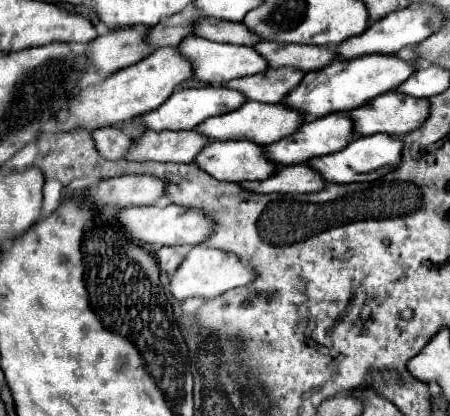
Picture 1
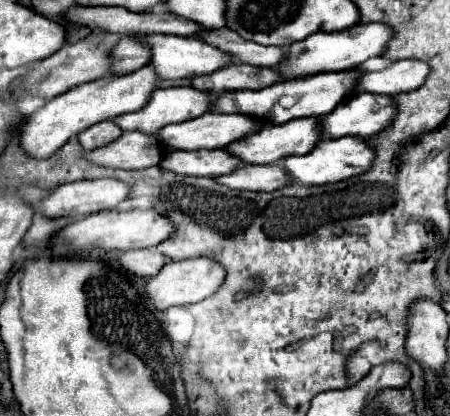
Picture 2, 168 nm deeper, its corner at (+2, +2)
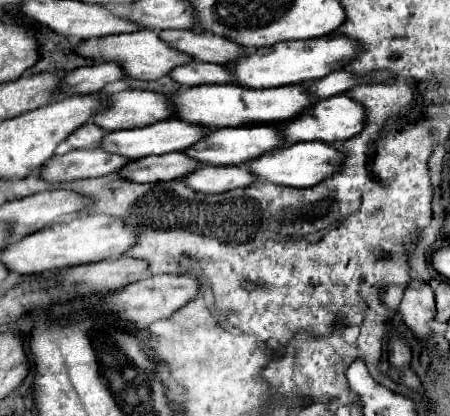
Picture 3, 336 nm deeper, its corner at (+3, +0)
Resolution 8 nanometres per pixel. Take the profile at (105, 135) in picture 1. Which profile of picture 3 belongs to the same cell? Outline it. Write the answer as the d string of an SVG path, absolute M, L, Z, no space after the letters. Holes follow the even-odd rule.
M89 122L85 126L81 126L79 130L73 132L73 136L67 138L71 148L93 148L97 144L101 144L101 140L105 138L105 130L97 128L97 124Z

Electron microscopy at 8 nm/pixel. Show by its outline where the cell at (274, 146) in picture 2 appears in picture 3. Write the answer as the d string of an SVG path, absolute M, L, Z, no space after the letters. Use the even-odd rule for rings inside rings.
M265 124L265 126L241 126L241 128L217 128L211 130L201 142L187 148L185 154L199 160L201 164L213 164L213 166L239 166L247 164L249 160L255 160L257 156L263 156L265 152L271 152L273 148L283 148L285 140L281 140L281 132L277 132L277 124Z

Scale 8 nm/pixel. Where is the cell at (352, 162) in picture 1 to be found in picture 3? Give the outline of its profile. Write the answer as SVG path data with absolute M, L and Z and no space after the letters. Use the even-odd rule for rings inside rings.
M305 142L305 144L291 144L285 148L279 148L275 152L267 152L265 156L251 160L249 170L257 174L259 178L265 178L273 184L291 186L291 188L309 188L317 186L321 180L327 180L329 176L337 174L341 170L341 164L345 162L345 154L333 148L331 144L321 142Z

